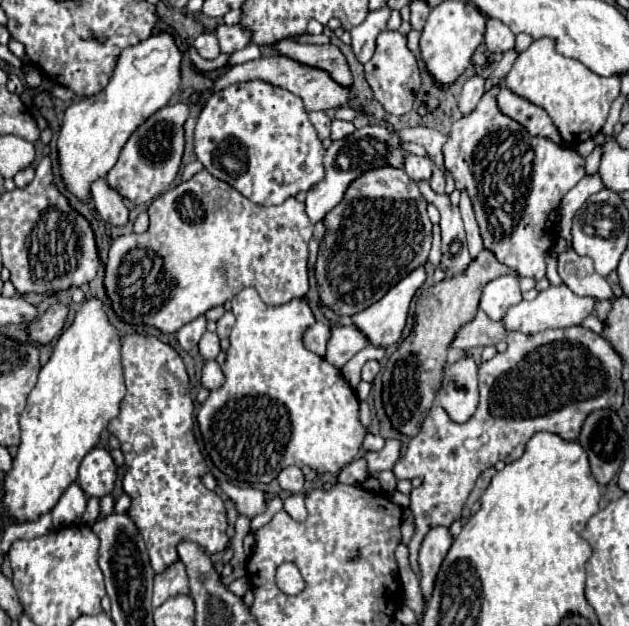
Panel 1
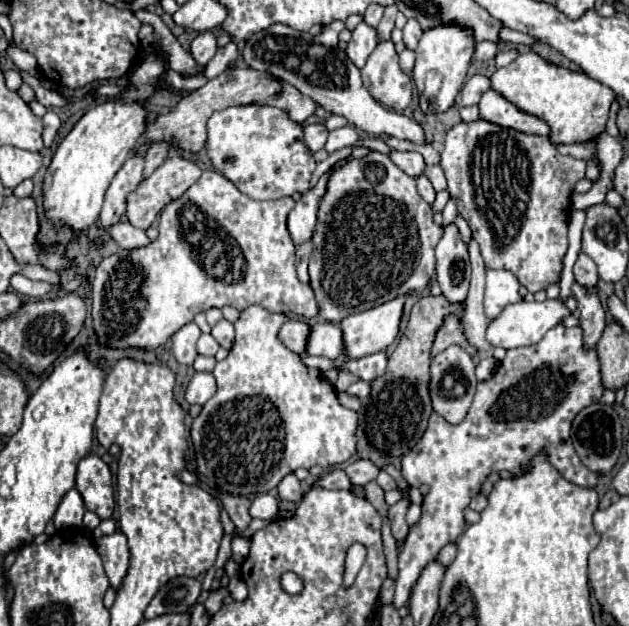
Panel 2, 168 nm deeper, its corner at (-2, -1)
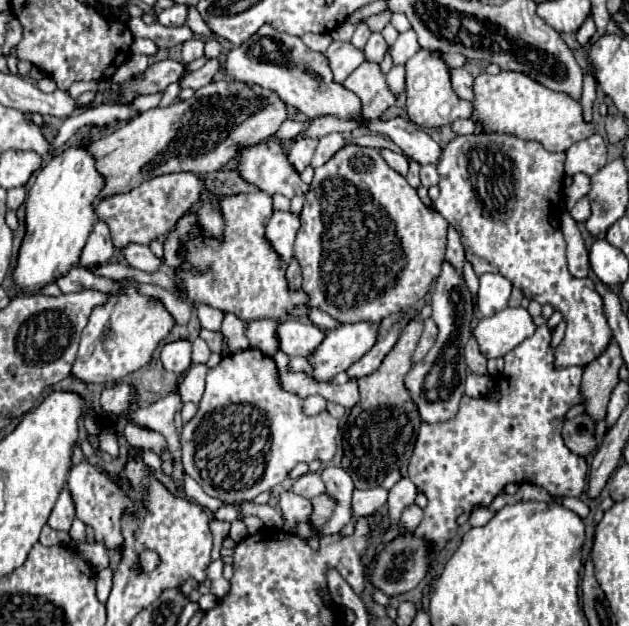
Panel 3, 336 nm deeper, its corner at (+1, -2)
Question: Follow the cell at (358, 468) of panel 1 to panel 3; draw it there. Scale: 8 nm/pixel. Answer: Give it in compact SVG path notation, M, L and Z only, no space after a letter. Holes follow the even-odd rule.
M308 472L304 474L302 478L298 478L294 482L294 488L292 488L296 494L304 496L304 498L314 498L318 494L322 494L326 490L326 484L320 476L320 472Z

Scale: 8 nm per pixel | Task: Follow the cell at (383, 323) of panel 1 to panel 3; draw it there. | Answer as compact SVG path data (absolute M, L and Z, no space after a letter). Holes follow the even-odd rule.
M354 322L340 324L326 332L320 350L312 354L310 362L314 370L310 372L316 380L328 382L338 372L348 370L356 360L360 360L378 340L378 326L374 322Z

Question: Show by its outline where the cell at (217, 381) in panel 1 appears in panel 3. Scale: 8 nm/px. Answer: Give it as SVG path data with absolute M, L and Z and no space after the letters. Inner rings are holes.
M172 392L168 394L166 398L158 400L156 404L152 406L146 406L146 408L138 408L136 412L132 412L132 420L148 430L156 430L160 432L168 444L170 444L170 450L174 454L174 460L176 460L176 466L174 466L174 474L172 478L176 480L178 484L178 492L182 492L182 462L180 462L180 438L176 434L176 428L174 428L174 414L184 406L182 398L178 392Z

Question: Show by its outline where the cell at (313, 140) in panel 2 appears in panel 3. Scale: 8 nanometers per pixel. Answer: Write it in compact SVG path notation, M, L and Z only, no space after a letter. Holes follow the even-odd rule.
M308 136L294 142L288 158L290 158L292 166L296 166L298 172L302 172L302 170L310 164L312 154L314 154L314 150L316 150L316 142L318 142L318 138L308 138Z

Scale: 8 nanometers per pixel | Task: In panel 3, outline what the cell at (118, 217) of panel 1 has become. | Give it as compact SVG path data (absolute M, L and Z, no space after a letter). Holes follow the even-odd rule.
M128 244L122 248L122 256L132 268L138 268L142 272L156 272L162 266L160 258L156 258L146 244Z

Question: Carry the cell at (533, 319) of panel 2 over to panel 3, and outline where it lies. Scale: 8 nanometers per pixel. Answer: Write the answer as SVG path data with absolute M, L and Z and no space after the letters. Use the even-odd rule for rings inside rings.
M522 306L504 308L490 318L482 318L476 326L476 340L486 358L498 358L520 346L536 332L530 312Z

